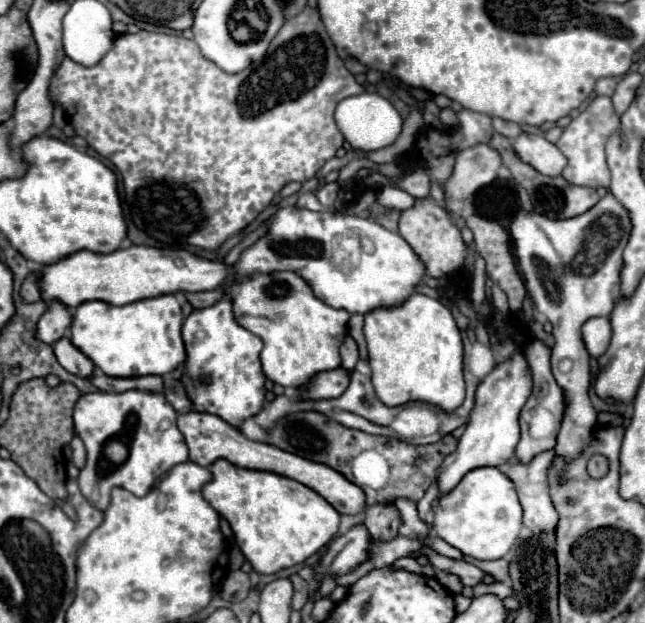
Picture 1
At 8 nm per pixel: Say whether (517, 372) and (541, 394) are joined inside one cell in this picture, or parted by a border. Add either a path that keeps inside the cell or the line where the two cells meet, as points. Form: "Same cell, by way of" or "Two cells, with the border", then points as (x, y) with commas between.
Two cells, with the border (515, 460), (515, 449), (521, 438), (519, 415), (522, 408), (526, 405), (530, 394), (532, 394), (533, 388), (530, 363), (522, 348)

